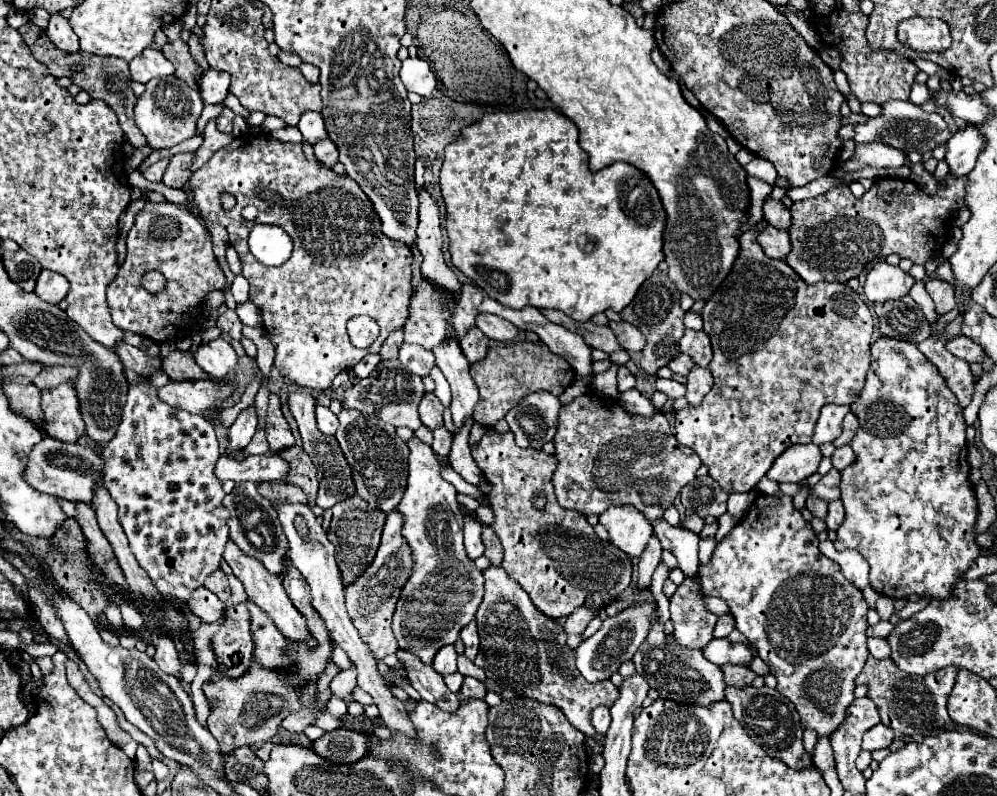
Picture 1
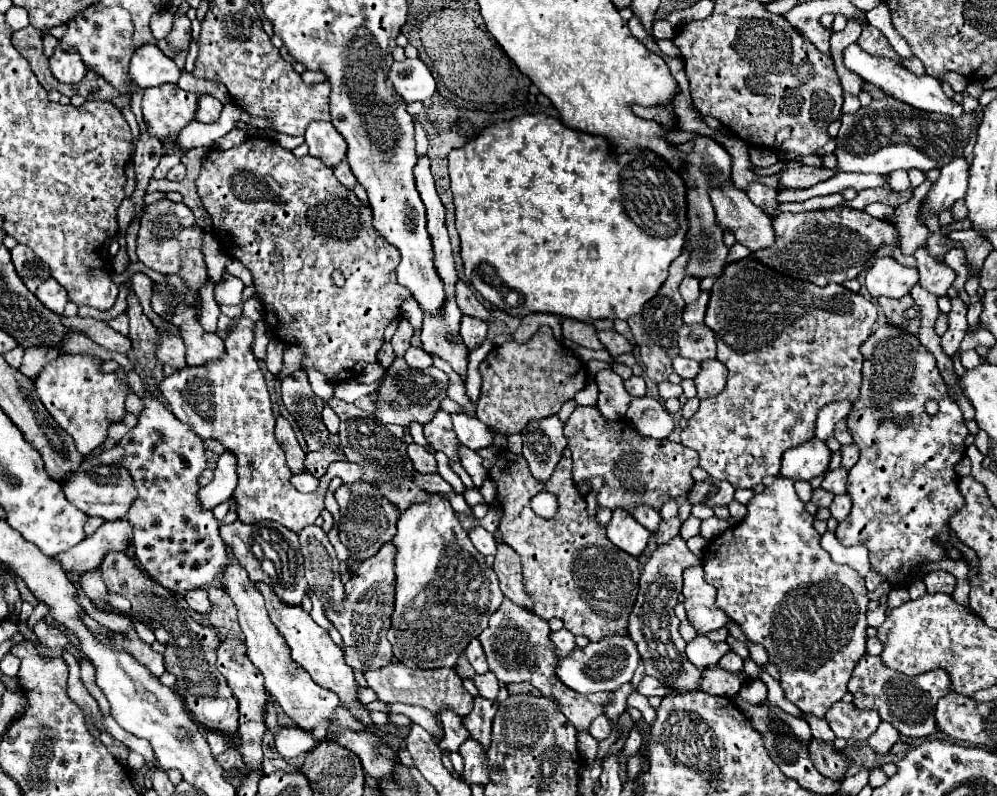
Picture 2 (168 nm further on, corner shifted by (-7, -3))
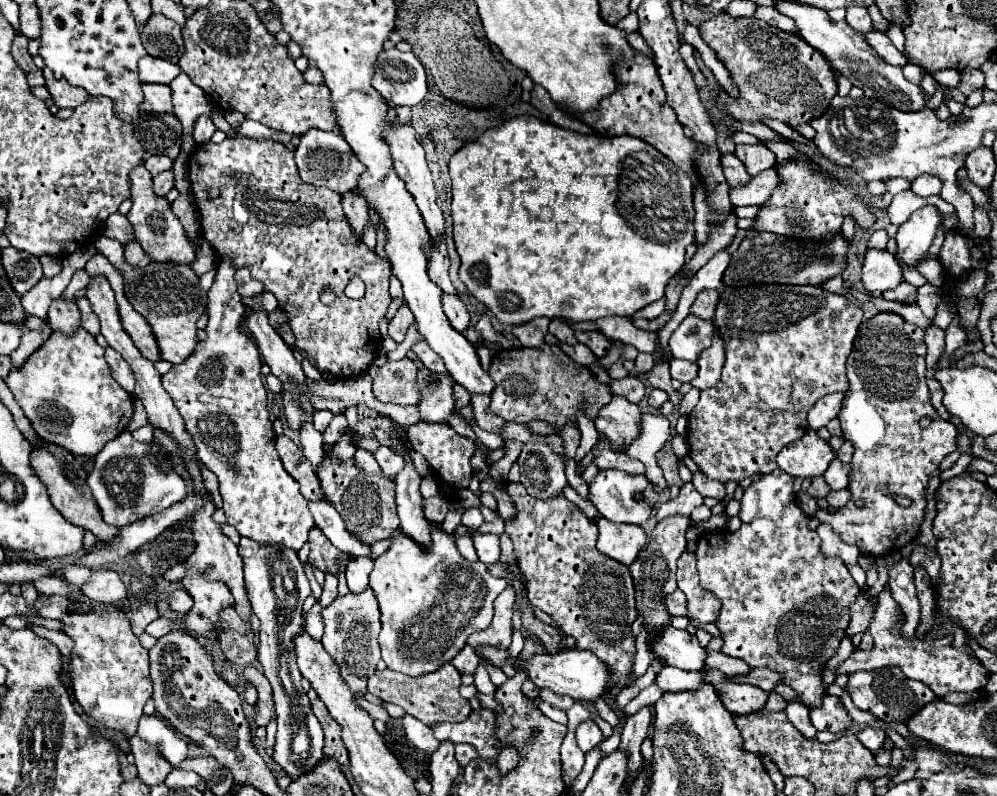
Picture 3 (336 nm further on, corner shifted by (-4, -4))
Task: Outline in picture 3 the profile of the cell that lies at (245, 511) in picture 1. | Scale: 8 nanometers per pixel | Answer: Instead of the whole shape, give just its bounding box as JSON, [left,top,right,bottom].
[238,537,324,779]

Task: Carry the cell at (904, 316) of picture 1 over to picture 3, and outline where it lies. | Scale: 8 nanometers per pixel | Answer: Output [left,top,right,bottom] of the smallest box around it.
[874,281,916,303]

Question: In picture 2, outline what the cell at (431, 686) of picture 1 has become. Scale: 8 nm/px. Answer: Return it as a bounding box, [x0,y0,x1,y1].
[439,710,469,752]

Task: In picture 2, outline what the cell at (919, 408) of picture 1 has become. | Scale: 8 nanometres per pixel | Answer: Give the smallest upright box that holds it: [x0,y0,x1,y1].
[835,326,969,588]

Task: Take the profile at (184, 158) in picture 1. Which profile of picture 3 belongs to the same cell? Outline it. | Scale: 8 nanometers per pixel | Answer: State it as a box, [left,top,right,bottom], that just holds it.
[152,171,174,197]

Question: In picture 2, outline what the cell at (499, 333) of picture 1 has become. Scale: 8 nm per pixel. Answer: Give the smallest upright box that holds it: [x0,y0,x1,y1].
[455,282,493,324]

